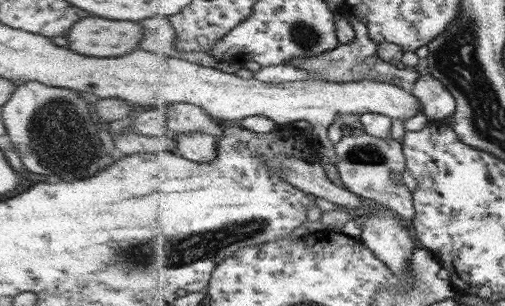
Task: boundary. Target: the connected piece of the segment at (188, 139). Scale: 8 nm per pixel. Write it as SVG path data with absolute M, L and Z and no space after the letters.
M210 133L171 134L177 141L177 152L193 161L211 163L218 156L219 138Z

